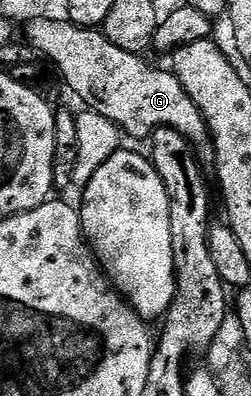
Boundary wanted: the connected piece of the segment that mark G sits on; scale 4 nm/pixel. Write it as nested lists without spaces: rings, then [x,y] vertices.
[[[46,18],[32,20],[24,25],[25,36],[29,44],[45,60],[50,60],[57,67],[59,75],[65,79],[65,84],[85,103],[84,107],[90,112],[103,114],[113,124],[121,129],[126,137],[133,140],[148,141],[157,128],[175,130],[184,140],[193,145],[197,153],[197,163],[202,169],[209,170],[216,165],[217,152],[209,135],[209,127],[195,102],[191,102],[191,94],[179,82],[172,71],[164,72],[161,68],[152,68],[138,53],[119,50],[115,42],[111,42],[104,31],[91,28],[81,28],[78,24],[65,21],[47,21]]]

